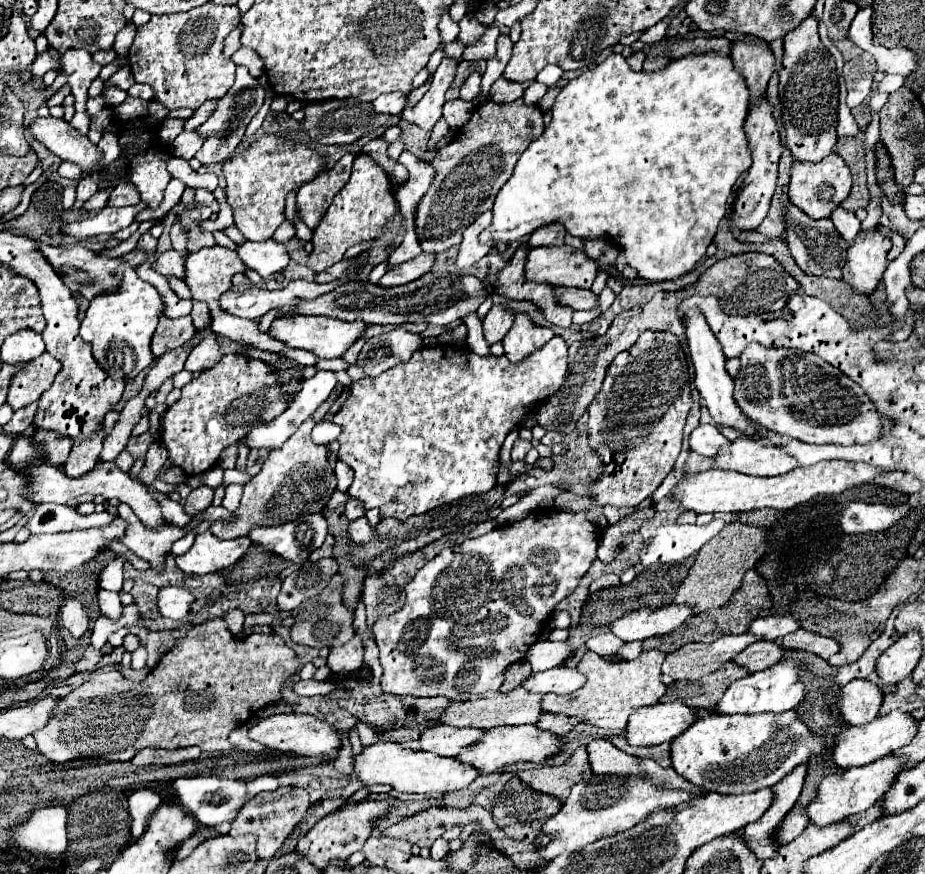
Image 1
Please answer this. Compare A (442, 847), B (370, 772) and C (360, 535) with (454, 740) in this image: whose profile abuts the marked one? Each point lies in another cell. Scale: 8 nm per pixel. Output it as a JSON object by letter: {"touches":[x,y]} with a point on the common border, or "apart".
{"A":"apart","B":{"touches":[437,753]},"C":"apart"}

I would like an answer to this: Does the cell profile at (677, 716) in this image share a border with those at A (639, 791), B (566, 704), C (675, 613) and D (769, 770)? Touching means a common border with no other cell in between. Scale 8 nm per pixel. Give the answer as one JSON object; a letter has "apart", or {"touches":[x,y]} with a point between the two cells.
{"A":"apart","B":{"touches":[634,711]},"C":"apart","D":{"touches":[684,730]}}

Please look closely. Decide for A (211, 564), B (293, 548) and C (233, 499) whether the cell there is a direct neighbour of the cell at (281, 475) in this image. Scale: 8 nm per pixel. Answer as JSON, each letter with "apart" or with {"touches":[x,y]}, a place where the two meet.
{"A":{"touches":[225,538]},"B":{"touches":[281,523]},"C":{"touches":[240,498]}}

